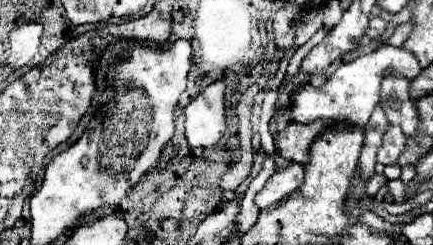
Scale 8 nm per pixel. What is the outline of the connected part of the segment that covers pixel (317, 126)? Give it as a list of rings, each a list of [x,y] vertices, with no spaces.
[[[311,121],[311,123],[289,123],[285,131],[279,131],[275,137],[277,153],[291,163],[307,163],[309,161],[309,145],[311,141],[331,127],[333,121]]]

